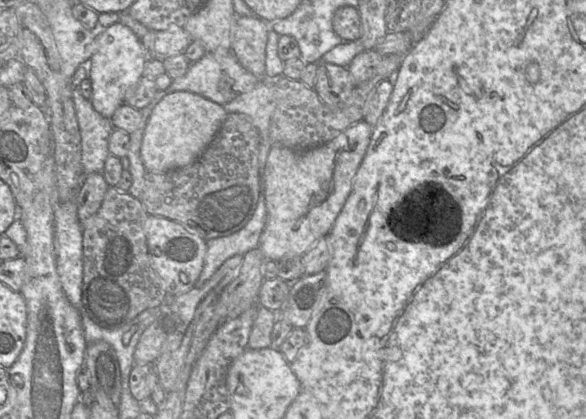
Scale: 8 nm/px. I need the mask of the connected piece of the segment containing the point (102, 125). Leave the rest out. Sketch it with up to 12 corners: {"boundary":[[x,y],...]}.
{"boundary":[[87,65],[71,78],[83,173],[103,172],[114,127],[82,96]]}

